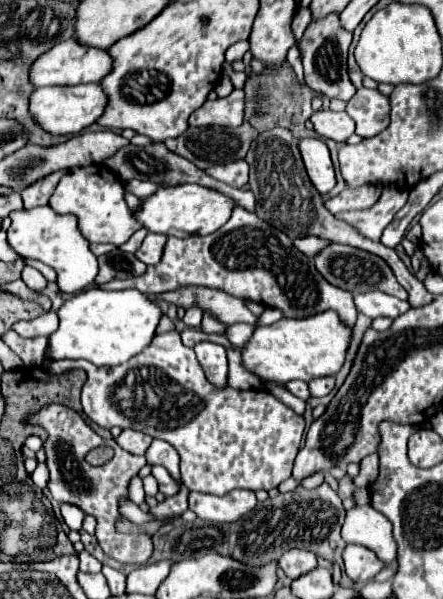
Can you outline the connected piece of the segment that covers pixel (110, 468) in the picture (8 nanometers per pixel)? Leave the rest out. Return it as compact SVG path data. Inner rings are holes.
M64 407L64 413L34 413L32 423L40 425L48 433L48 441L44 443L44 451L48 455L50 483L48 489L52 497L60 503L78 505L84 513L96 517L96 539L104 549L104 553L122 563L146 563L152 555L152 539L148 535L122 535L116 531L114 523L118 521L118 499L128 497L128 481L146 465L144 457L130 455L116 441L104 441L98 433L94 433L88 423L70 407ZM100 445L110 445L114 449L114 459L100 467L92 467L84 461L84 455Z

